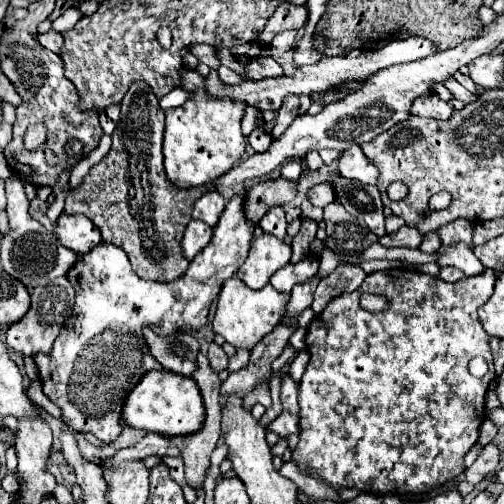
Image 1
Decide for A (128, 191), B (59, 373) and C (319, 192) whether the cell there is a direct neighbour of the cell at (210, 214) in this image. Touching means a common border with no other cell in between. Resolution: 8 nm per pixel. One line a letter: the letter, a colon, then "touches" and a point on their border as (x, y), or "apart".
A: touches (198, 199)
B: touches (220, 215)
C: apart

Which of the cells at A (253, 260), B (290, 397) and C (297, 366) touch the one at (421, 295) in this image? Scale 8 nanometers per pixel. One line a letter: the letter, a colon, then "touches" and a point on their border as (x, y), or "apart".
A: apart
B: touches (297, 399)
C: touches (306, 364)

